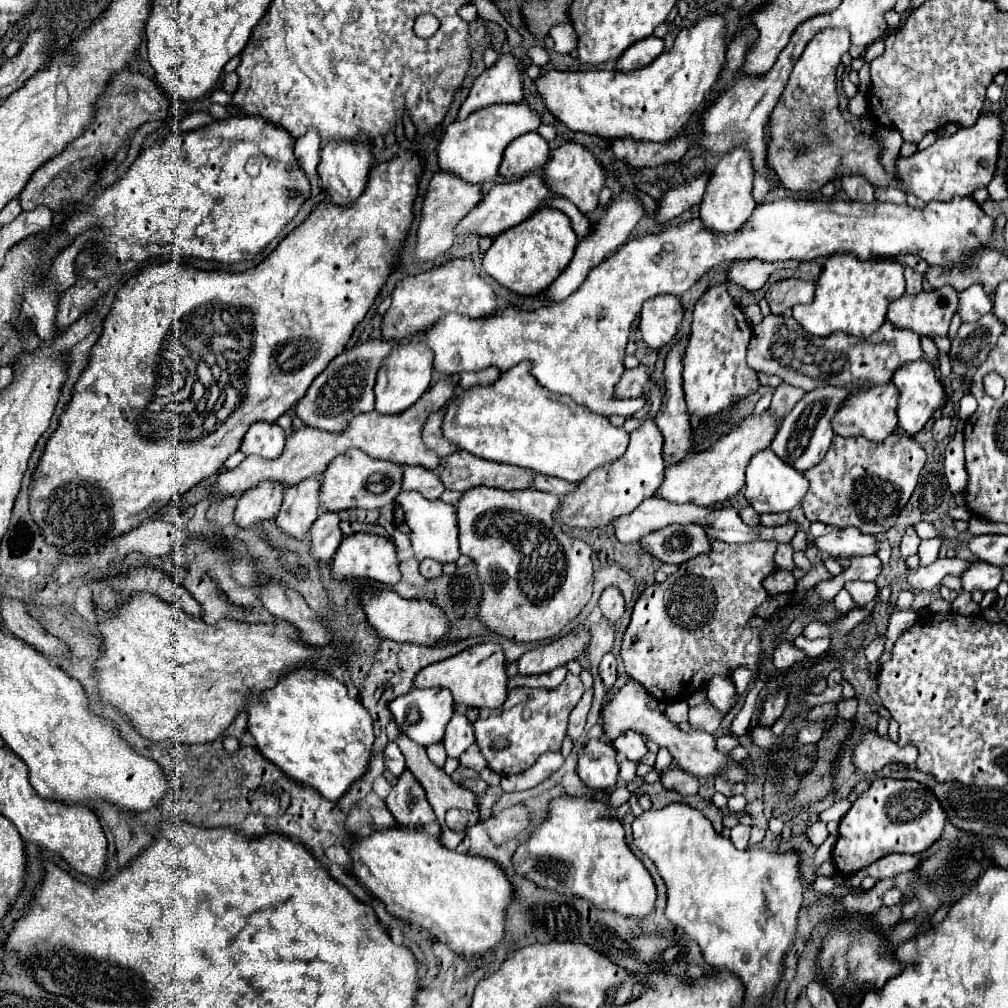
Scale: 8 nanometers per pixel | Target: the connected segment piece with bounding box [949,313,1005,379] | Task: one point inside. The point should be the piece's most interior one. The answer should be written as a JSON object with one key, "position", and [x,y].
{"position":[969,349]}

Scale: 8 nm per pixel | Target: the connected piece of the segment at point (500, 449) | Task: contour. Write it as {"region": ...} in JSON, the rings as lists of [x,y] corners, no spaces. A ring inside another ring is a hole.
{"region":[[[521,361],[515,367],[501,373],[495,383],[475,385],[467,391],[461,391],[445,407],[445,419],[441,423],[445,439],[481,459],[517,465],[523,469],[531,469],[535,473],[565,479],[569,483],[579,483],[593,469],[605,467],[623,457],[629,445],[629,433],[625,429],[613,427],[609,419],[605,419],[603,415],[593,415],[591,411],[585,411],[585,407],[577,407],[571,399],[545,391],[545,387],[541,387],[533,377],[531,369],[533,369],[531,361]]]}

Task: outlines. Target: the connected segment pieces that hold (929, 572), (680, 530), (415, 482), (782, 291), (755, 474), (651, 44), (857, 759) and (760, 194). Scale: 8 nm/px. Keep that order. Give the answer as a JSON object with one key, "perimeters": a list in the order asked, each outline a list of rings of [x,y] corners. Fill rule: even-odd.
{"perimeters":[[[[937,559],[931,565],[919,565],[917,569],[909,569],[905,573],[905,581],[909,583],[909,587],[913,589],[933,589],[941,583],[941,579],[945,575],[961,575],[961,571],[965,571],[965,567],[969,567],[967,559]]],[[[669,525],[641,539],[641,547],[663,563],[683,565],[693,557],[711,551],[711,537],[703,525]]],[[[403,465],[401,491],[419,491],[425,499],[439,499],[445,489],[435,471],[419,465]]],[[[789,277],[789,279],[773,283],[765,291],[765,301],[769,303],[773,313],[781,315],[799,303],[811,303],[813,293],[815,293],[815,281]]],[[[769,447],[763,449],[761,453],[755,453],[753,459],[749,461],[747,479],[745,479],[745,499],[757,513],[791,511],[801,503],[805,493],[807,493],[807,479],[803,477],[803,473],[795,471],[793,467],[777,459],[777,455],[773,455]]],[[[651,35],[643,41],[633,43],[633,47],[629,47],[629,51],[625,51],[621,55],[621,59],[617,61],[617,67],[621,71],[633,71],[633,69],[641,69],[647,67],[649,63],[653,63],[653,59],[657,59],[657,55],[661,55],[665,51],[665,43],[663,39]]],[[[863,733],[853,749],[853,763],[857,771],[863,773],[875,773],[883,769],[889,763],[902,763],[910,765],[916,762],[918,757],[917,747],[905,745],[903,749],[897,747],[897,743],[891,739],[885,739],[877,733]]],[[[755,173],[755,183],[753,183],[753,199],[755,199],[757,203],[761,203],[761,201],[763,201],[763,197],[765,197],[771,189],[773,189],[773,183],[771,183],[767,177],[763,177],[761,173]]]]}

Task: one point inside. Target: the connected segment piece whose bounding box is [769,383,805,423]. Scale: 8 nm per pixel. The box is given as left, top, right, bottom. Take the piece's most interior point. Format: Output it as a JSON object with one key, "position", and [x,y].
{"position":[784,399]}

